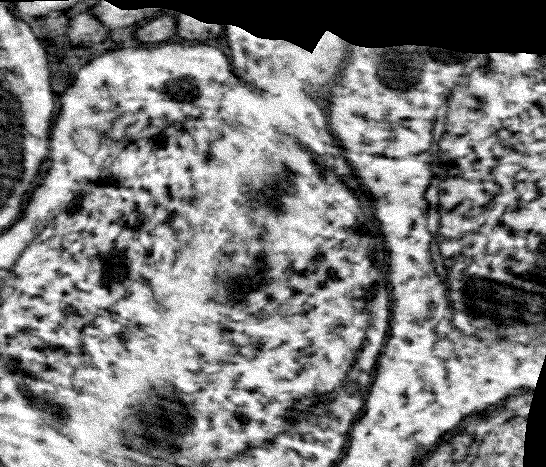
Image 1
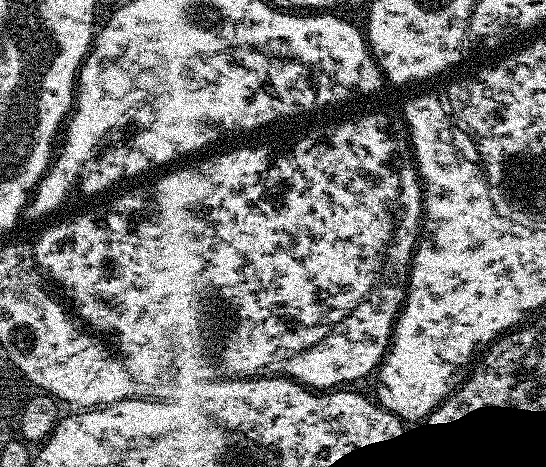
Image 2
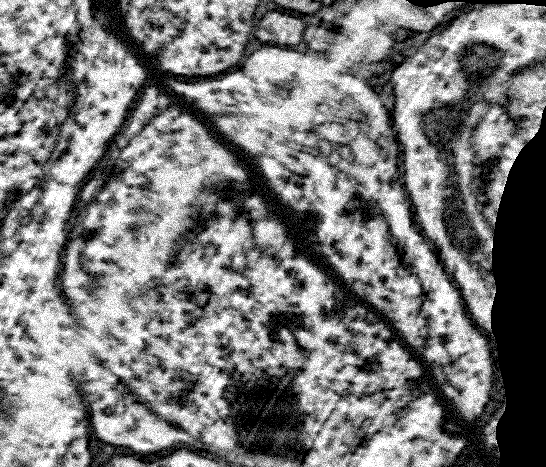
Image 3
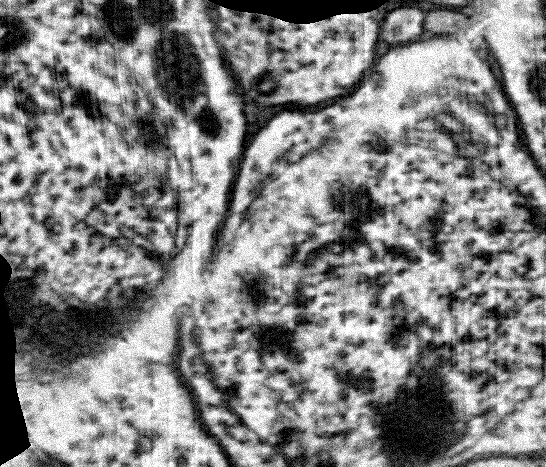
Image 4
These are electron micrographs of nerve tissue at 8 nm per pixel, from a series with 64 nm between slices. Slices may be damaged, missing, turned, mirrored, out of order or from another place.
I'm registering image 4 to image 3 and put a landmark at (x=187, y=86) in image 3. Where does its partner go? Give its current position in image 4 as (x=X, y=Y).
(x=315, y=110)

